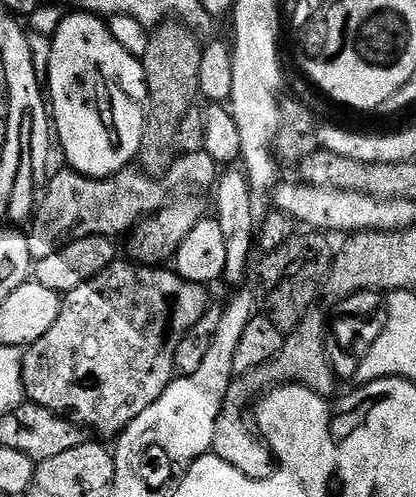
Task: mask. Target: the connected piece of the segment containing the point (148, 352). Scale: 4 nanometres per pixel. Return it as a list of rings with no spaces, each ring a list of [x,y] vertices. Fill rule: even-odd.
[[[114,262],[107,270],[103,270],[95,278],[91,278],[87,282],[83,282],[83,286],[79,286],[75,290],[64,293],[61,302],[61,313],[59,318],[55,318],[55,326],[51,326],[51,330],[47,330],[47,334],[43,334],[43,338],[39,338],[39,342],[30,344],[24,349],[23,355],[23,386],[25,387],[26,397],[32,403],[43,406],[47,410],[51,410],[60,416],[66,416],[72,424],[79,424],[86,429],[94,428],[101,436],[116,437],[125,431],[125,427],[135,418],[139,418],[139,414],[143,414],[143,410],[147,410],[147,406],[151,406],[151,402],[155,402],[163,394],[163,390],[167,390],[167,386],[175,379],[175,350],[179,346],[179,342],[183,342],[183,338],[187,334],[187,330],[191,330],[191,326],[195,326],[195,322],[199,322],[199,318],[203,318],[203,314],[210,308],[211,300],[207,293],[206,285],[192,284],[187,282],[176,271],[166,269],[161,266],[138,266],[136,263],[121,264],[122,262]]]

